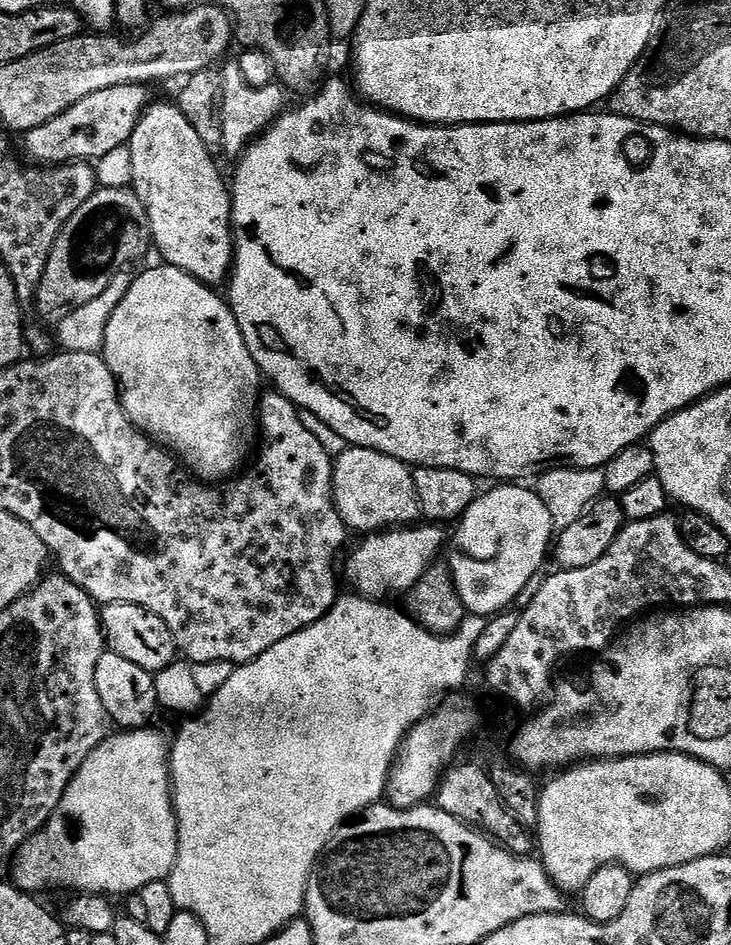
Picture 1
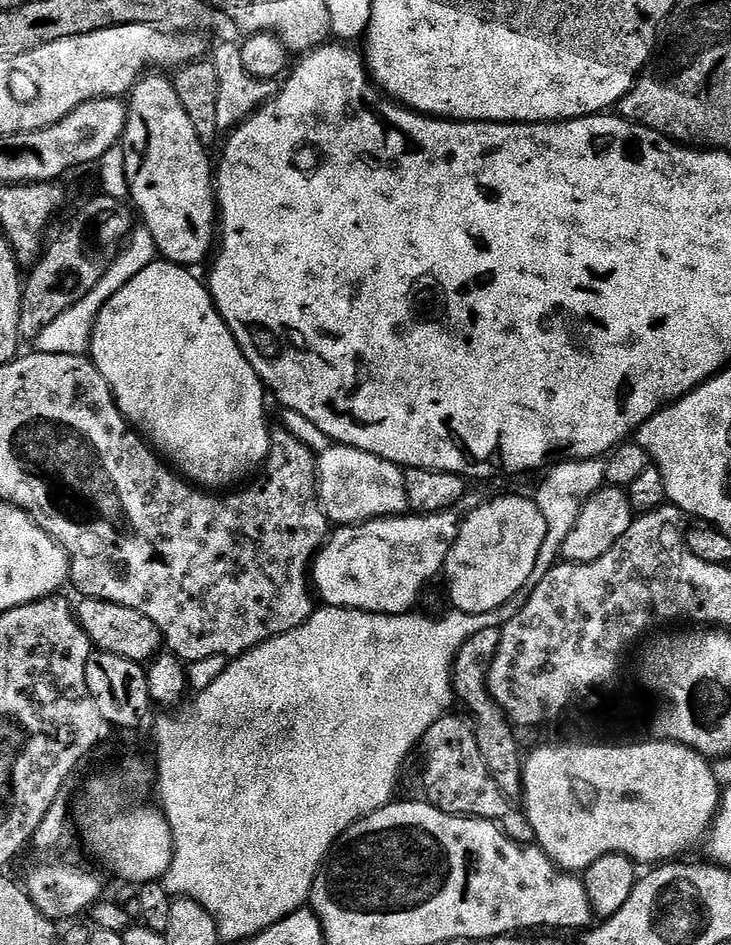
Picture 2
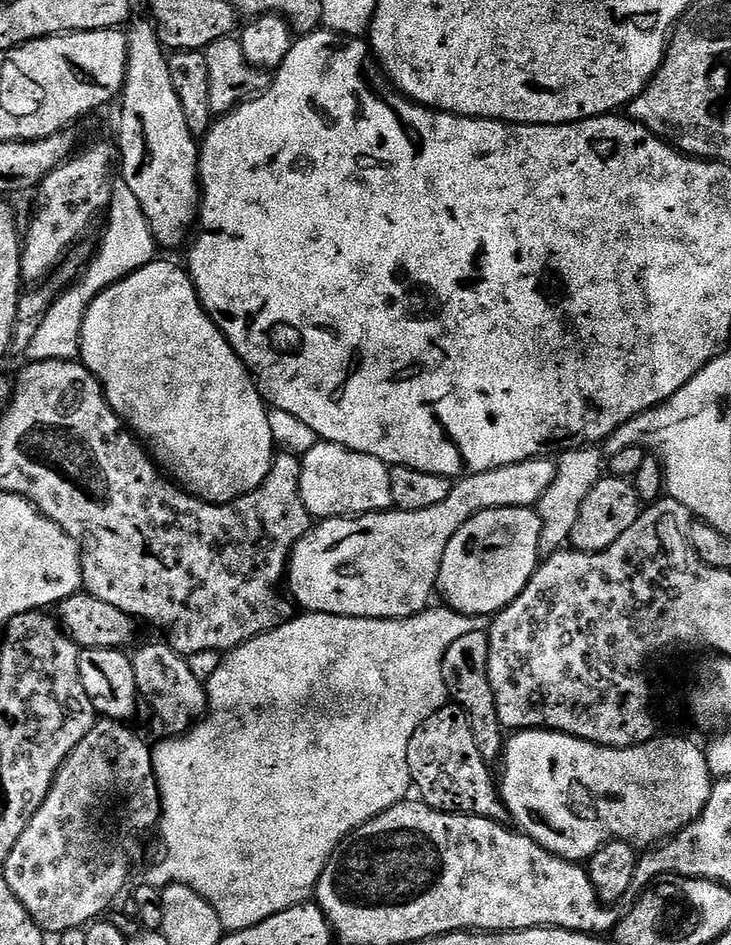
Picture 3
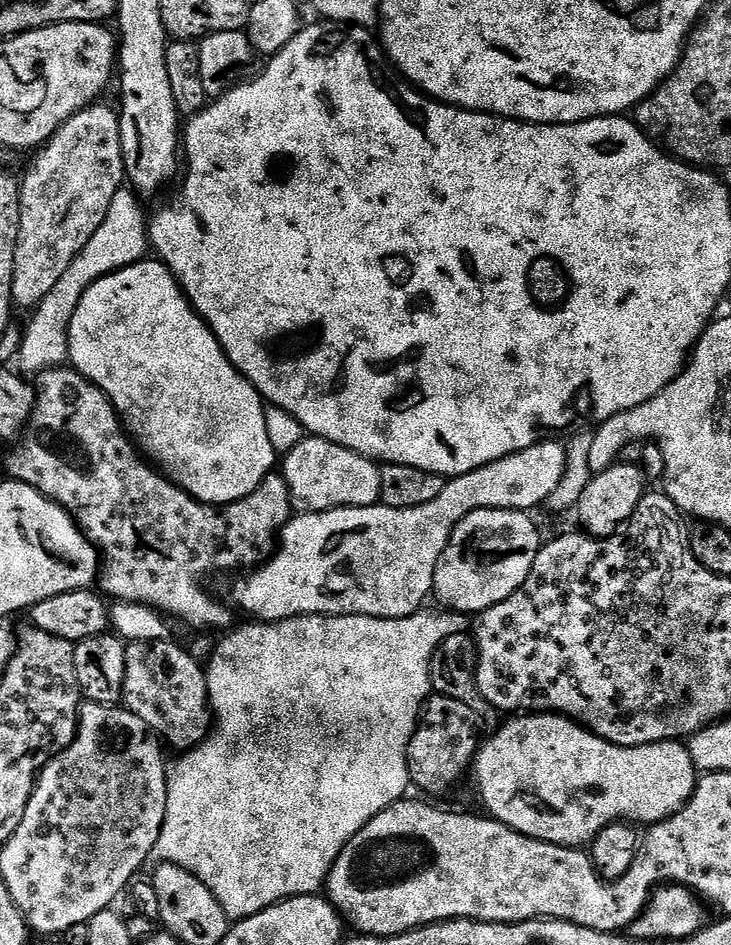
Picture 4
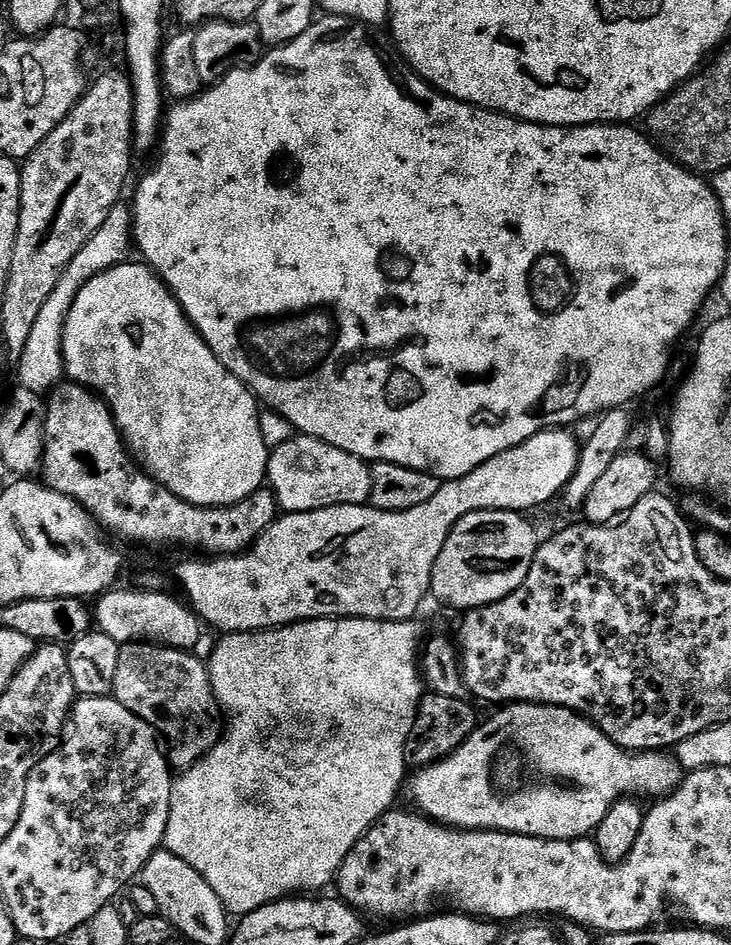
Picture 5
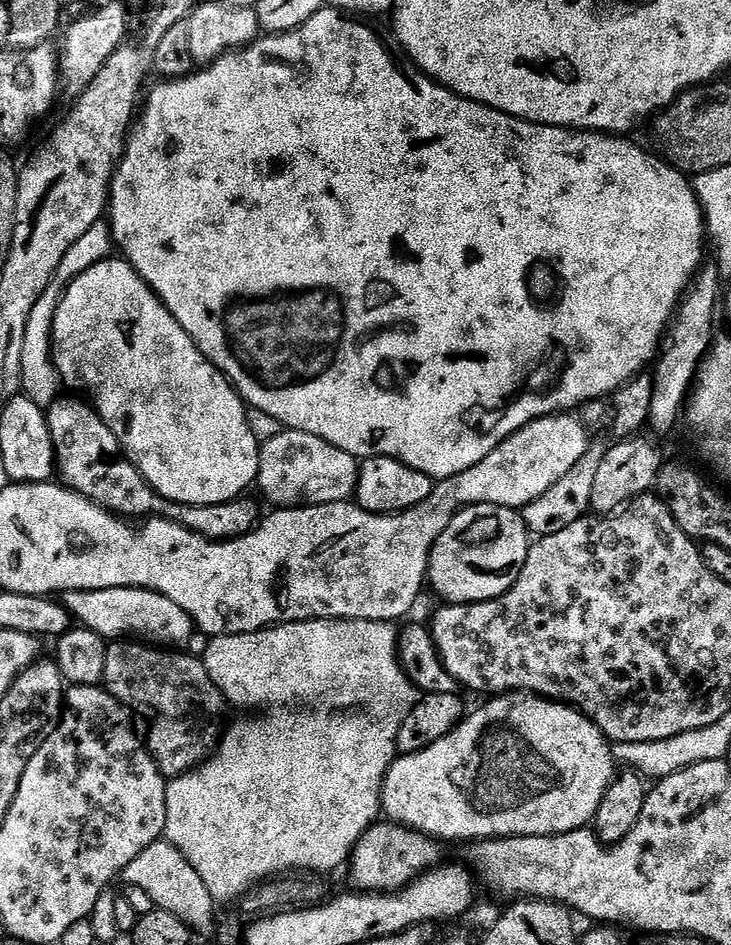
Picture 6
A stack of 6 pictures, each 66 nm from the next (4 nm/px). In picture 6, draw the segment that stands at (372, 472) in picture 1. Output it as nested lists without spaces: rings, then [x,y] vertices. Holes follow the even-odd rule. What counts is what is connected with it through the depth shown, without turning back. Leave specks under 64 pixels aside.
[[[282,430],[274,438],[263,441],[260,449],[261,488],[276,506],[309,504],[343,504],[351,501],[360,482],[361,461],[338,450],[330,442],[314,434]]]

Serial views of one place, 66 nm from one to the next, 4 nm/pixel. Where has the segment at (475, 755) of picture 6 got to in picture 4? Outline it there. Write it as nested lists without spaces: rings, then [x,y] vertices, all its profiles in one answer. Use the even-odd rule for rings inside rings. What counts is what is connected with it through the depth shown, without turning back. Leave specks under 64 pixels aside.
[[[520,714],[505,720],[508,721],[485,744],[483,741],[479,745],[474,761],[476,788],[484,803],[483,811],[491,819],[535,840],[563,848],[588,846],[603,828],[617,822],[651,826],[670,818],[684,808],[696,789],[698,773],[681,741],[623,748],[559,714]]]

